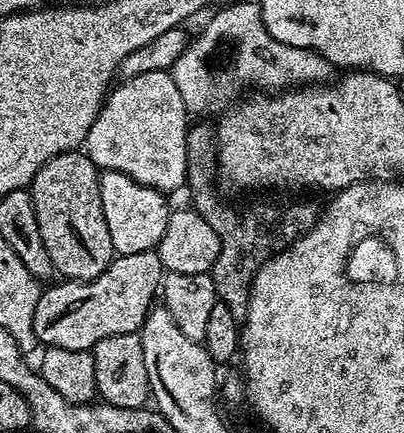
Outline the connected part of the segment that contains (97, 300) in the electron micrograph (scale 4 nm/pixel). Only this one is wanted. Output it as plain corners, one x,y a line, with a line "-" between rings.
157,250
144,253
128,253
117,256
95,279
71,279
58,281
55,287
46,287
40,301
36,301
34,314
34,335
39,344
60,349
76,349
90,351
96,341
104,341
104,337
116,337
116,333
141,332
144,321
151,307
155,306
160,295
164,272

